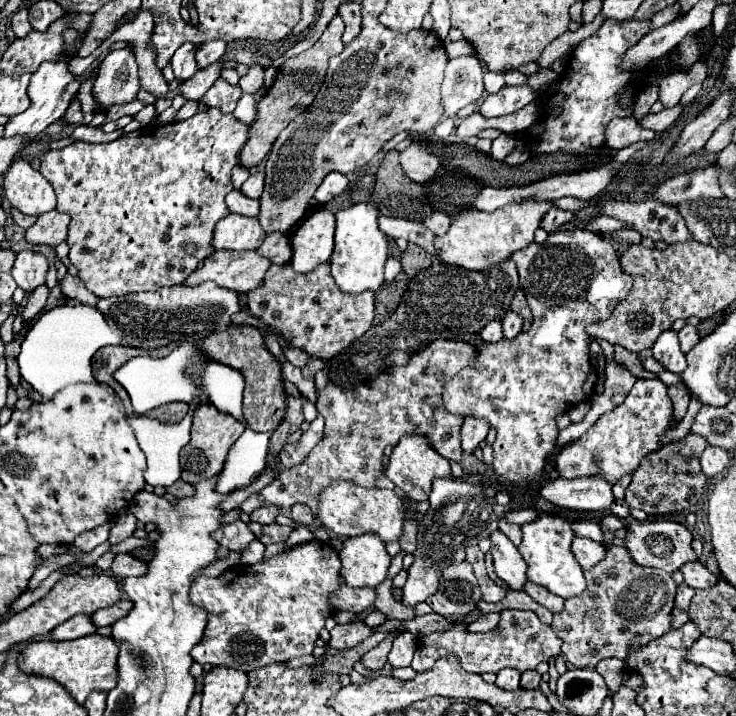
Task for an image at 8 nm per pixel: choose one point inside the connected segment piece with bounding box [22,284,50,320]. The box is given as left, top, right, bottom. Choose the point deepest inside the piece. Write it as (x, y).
(38, 298)

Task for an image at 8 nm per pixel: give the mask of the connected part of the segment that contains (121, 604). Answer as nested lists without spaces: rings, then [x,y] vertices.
[[[118,600],[116,604],[108,606],[108,608],[100,608],[92,614],[92,624],[96,628],[100,626],[112,626],[120,616],[126,616],[128,614],[128,608],[132,608],[132,602],[130,600]]]

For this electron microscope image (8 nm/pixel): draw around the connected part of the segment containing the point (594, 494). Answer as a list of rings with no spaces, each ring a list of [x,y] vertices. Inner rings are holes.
[[[576,478],[550,480],[542,490],[542,498],[552,502],[554,506],[578,512],[596,512],[608,510],[614,502],[612,486],[602,478]]]

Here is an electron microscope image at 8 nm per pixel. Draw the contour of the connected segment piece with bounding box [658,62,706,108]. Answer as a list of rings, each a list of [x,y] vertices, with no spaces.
[[[700,62],[698,66],[694,66],[692,70],[676,70],[672,74],[668,74],[662,82],[660,82],[660,102],[664,104],[664,108],[672,108],[680,102],[682,94],[692,86],[692,84],[700,84],[706,80],[706,64]]]

